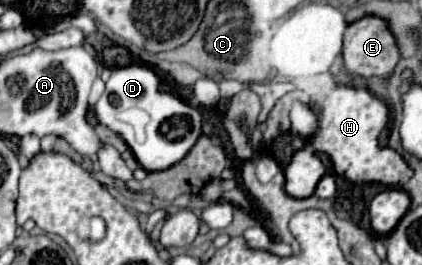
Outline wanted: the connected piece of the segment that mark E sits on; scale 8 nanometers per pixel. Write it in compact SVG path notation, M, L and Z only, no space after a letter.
M364 16L346 28L342 56L344 56L344 68L350 74L362 74L362 76L384 76L386 68L388 70L394 68L396 62L400 60L398 46L388 28L388 22L378 16Z

